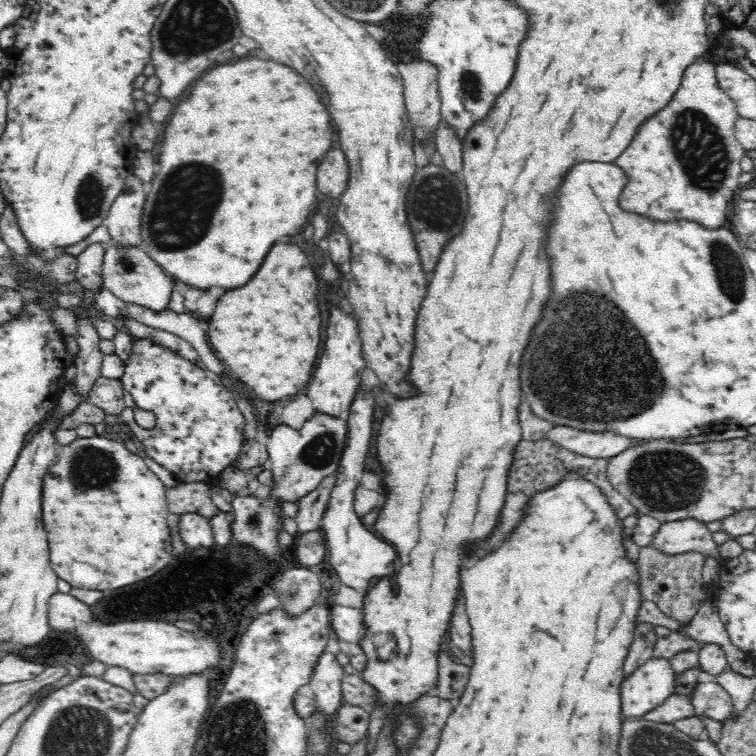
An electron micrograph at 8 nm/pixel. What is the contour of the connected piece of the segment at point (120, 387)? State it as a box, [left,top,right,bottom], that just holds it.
[89,376,124,416]

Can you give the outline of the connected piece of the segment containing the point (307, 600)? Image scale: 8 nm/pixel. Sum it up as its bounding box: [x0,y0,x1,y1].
[271,566,322,615]

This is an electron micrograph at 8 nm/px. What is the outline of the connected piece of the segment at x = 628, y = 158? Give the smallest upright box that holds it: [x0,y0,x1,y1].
[616,61,747,230]

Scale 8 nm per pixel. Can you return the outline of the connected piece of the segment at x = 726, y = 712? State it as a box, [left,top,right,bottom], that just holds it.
[689,683,734,723]

